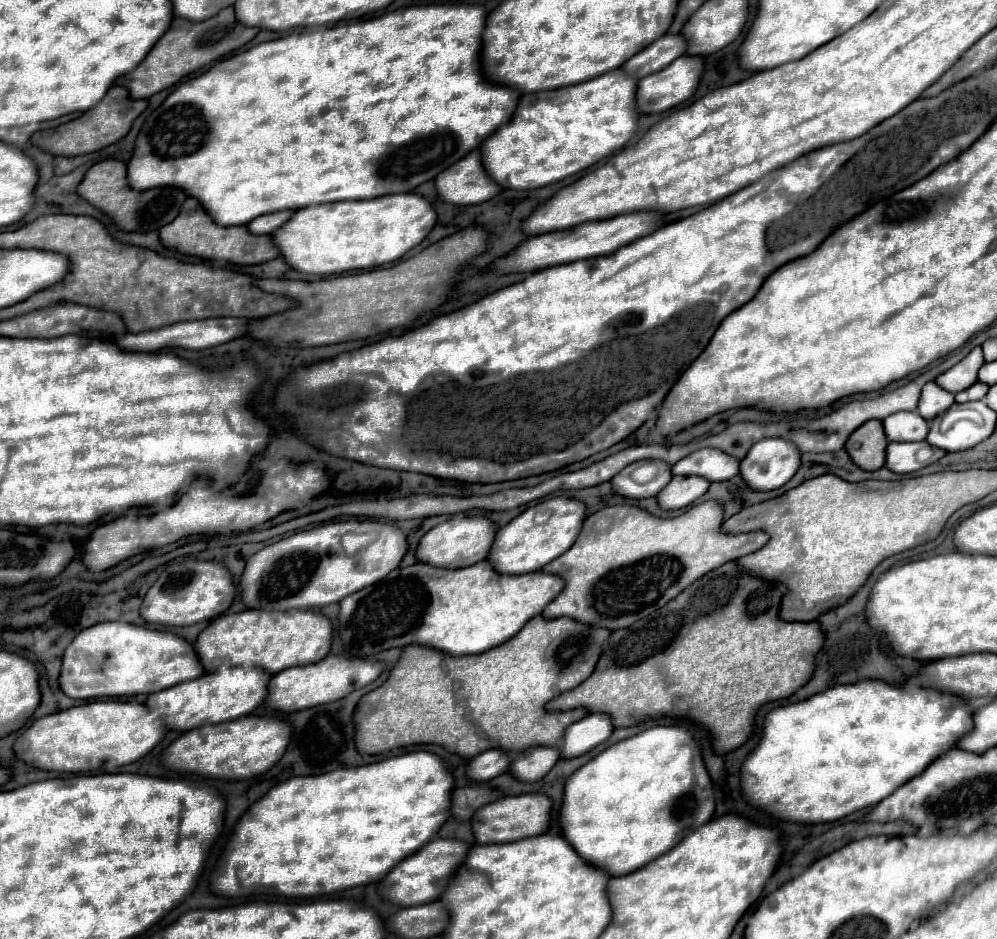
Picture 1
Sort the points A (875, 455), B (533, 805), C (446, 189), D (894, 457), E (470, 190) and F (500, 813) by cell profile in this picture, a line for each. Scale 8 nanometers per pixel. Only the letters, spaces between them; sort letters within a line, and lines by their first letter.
A
B F
C E
D

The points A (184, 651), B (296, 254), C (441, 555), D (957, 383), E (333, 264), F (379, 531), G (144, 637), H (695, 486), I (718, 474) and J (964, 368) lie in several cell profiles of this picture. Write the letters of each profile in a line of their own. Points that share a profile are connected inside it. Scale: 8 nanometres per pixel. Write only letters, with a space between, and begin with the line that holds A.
A G
B E
C
D J
F
H
I

